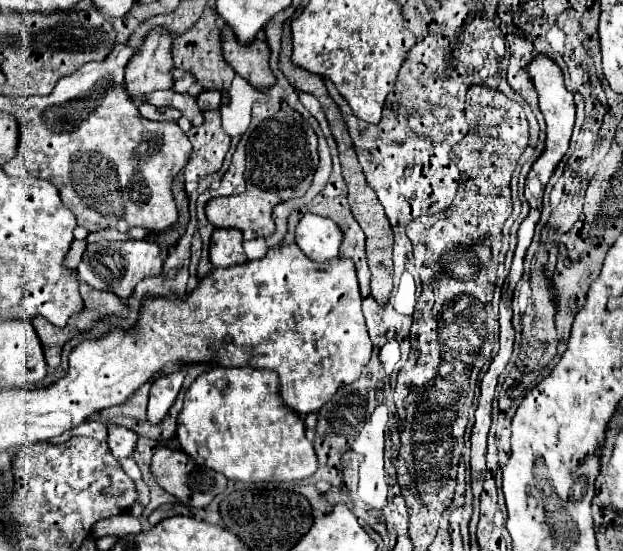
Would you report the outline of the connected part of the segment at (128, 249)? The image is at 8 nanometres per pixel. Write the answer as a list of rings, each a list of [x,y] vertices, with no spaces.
[[[100,240],[88,244],[82,262],[78,264],[78,276],[82,282],[96,290],[106,290],[126,300],[134,292],[134,286],[146,276],[158,276],[162,272],[160,248],[148,240],[126,240],[126,242],[108,242]]]

